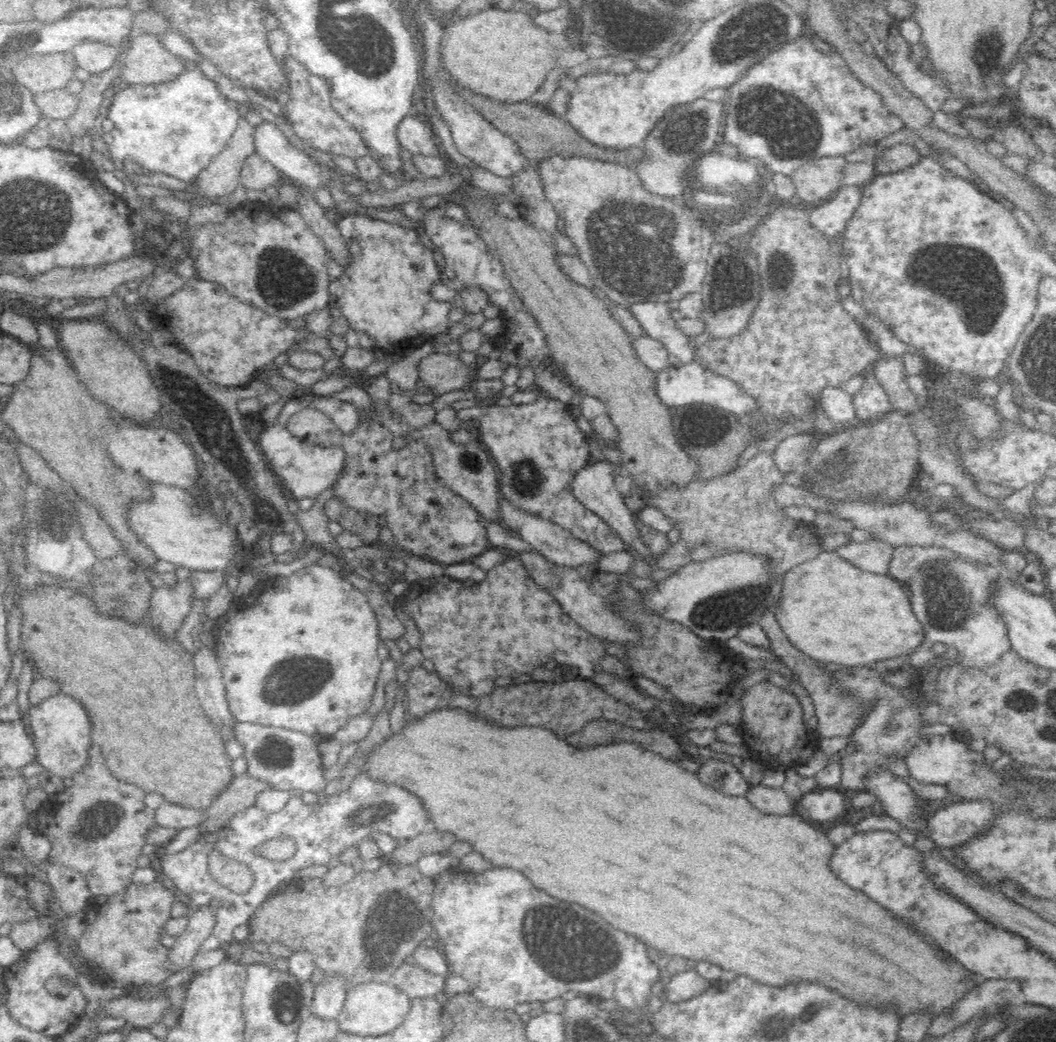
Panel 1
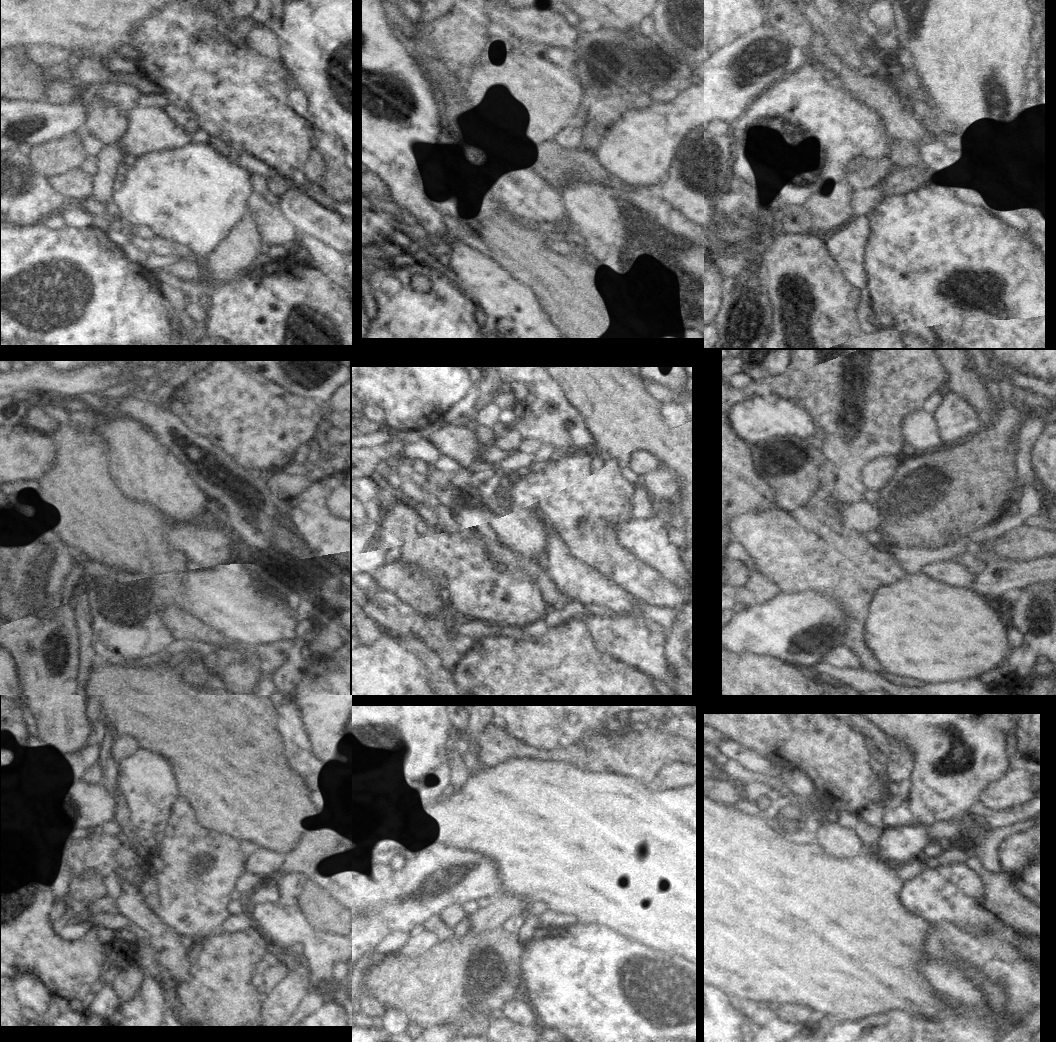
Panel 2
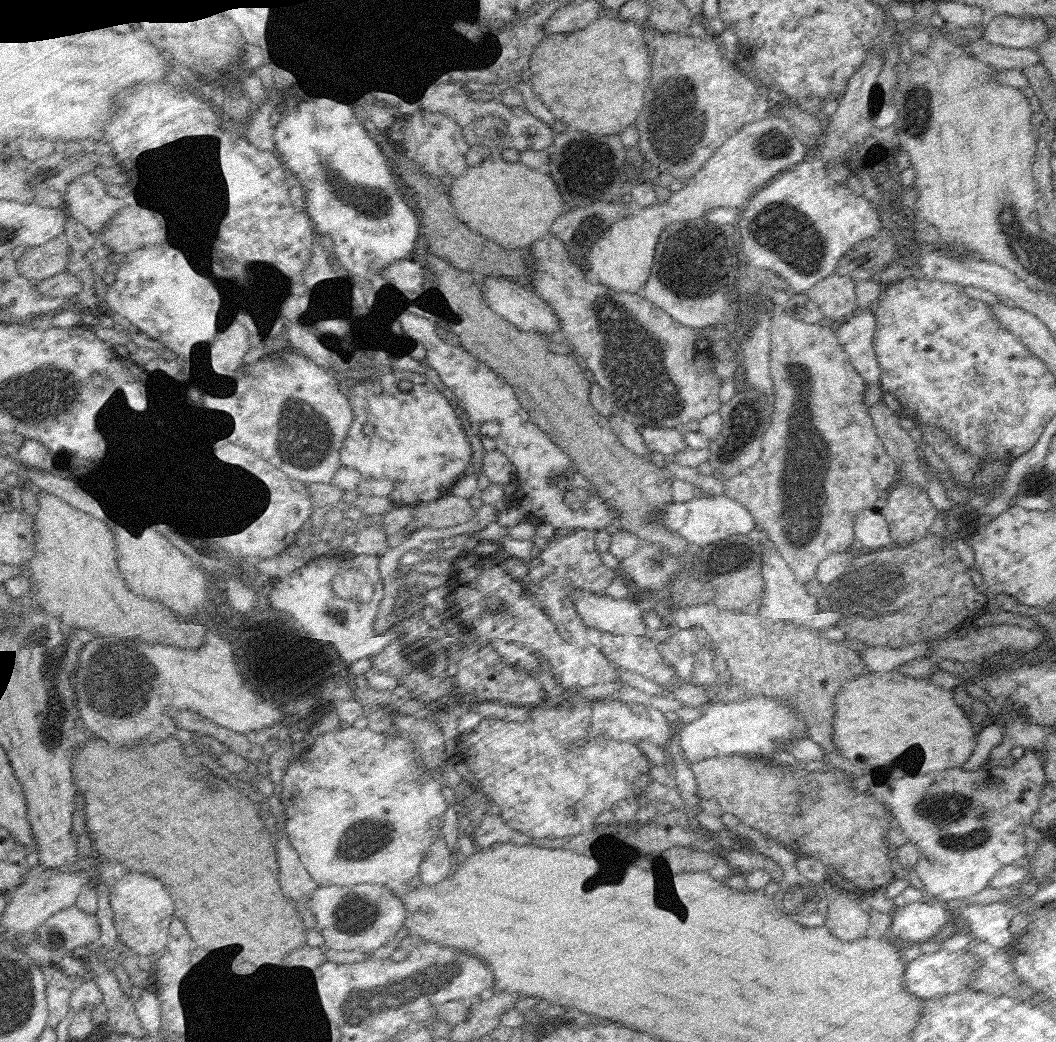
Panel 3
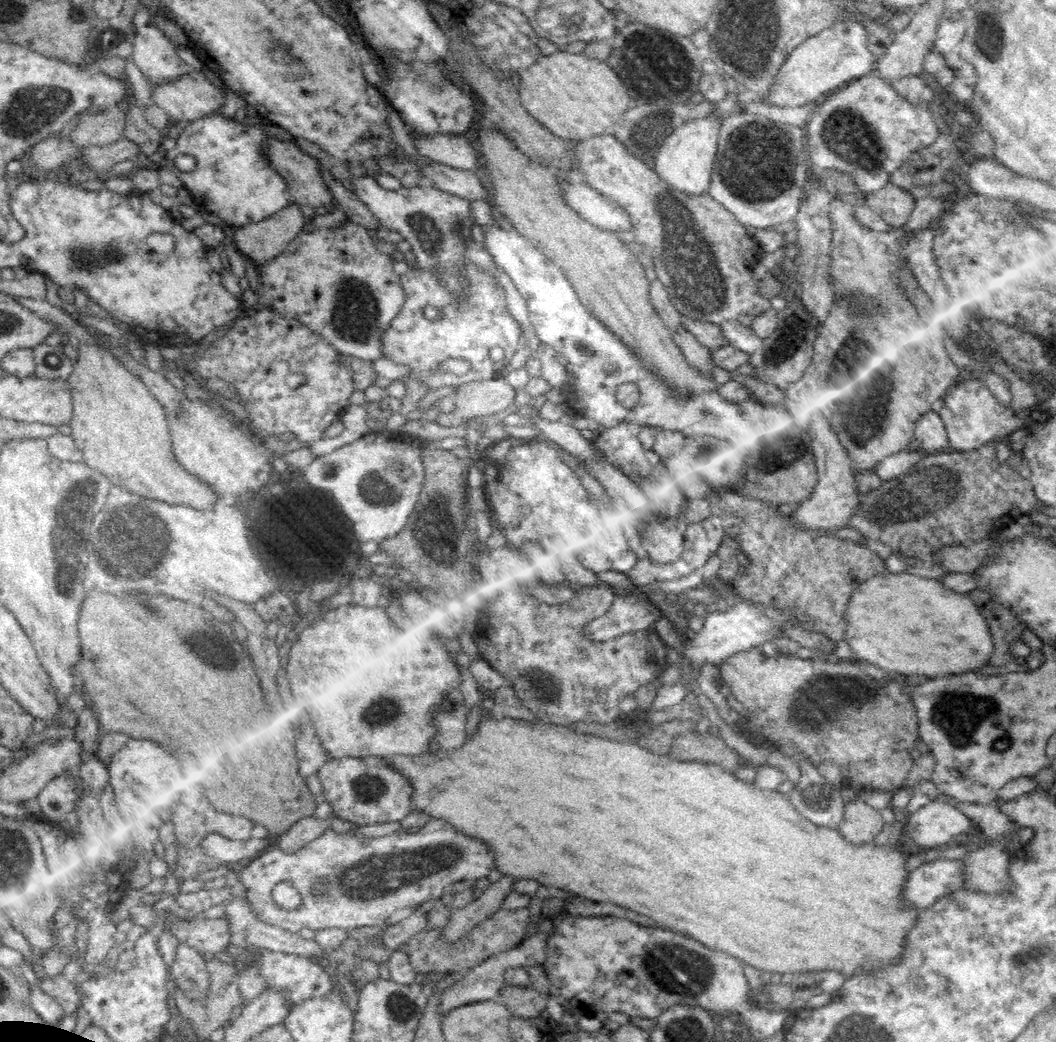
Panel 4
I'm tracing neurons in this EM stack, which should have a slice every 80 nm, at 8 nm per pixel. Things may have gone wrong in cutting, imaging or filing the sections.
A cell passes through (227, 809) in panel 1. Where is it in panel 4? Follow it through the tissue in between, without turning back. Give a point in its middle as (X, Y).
(308, 831)

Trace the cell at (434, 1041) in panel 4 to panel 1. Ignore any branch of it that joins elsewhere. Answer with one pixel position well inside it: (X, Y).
(314, 1035)

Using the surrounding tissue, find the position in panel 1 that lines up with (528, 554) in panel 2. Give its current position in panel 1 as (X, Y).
(469, 492)

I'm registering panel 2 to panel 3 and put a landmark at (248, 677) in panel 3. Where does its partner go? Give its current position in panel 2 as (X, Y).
(252, 587)

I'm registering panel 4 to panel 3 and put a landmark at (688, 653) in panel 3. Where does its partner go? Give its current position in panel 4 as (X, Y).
(718, 544)

